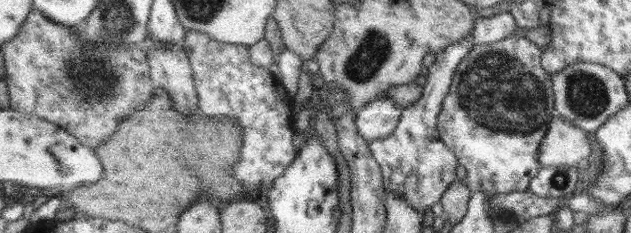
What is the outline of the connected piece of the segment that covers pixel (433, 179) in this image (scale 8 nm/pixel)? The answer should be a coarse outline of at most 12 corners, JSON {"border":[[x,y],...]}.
{"border":[[472,33],[436,53],[421,97],[370,142],[386,191],[418,213],[457,179],[436,122]]}

